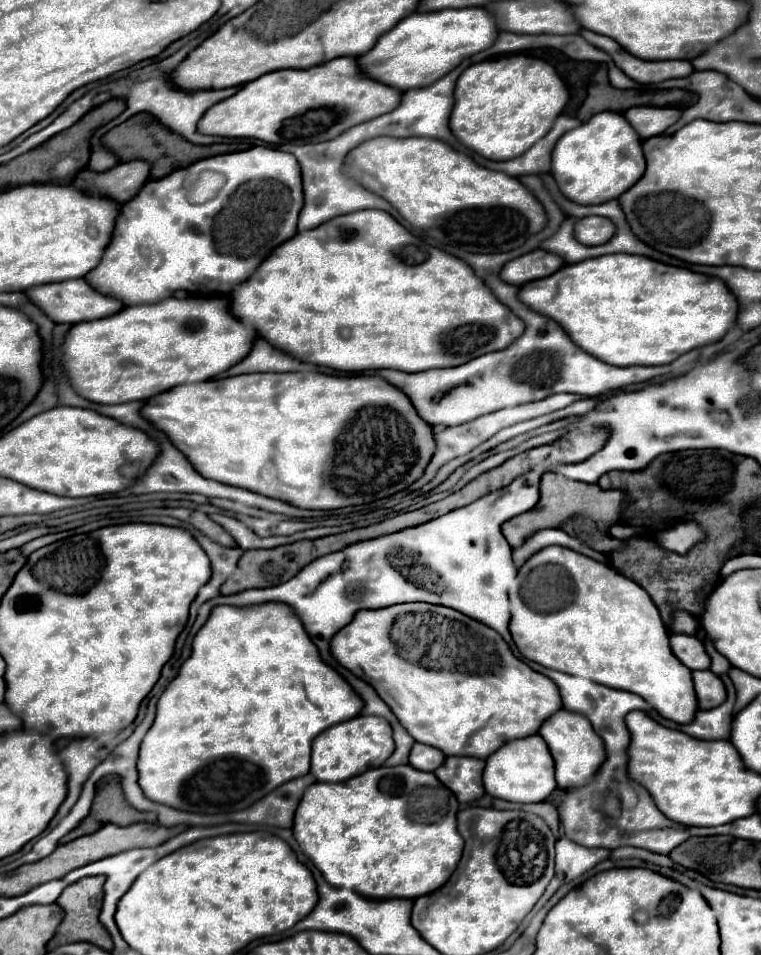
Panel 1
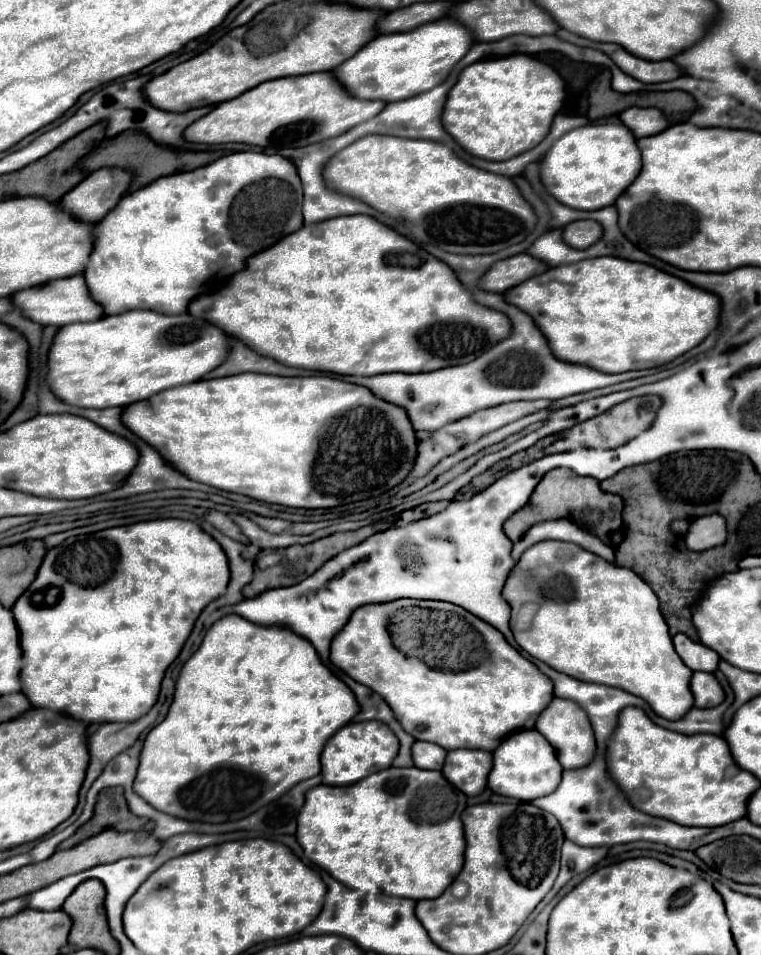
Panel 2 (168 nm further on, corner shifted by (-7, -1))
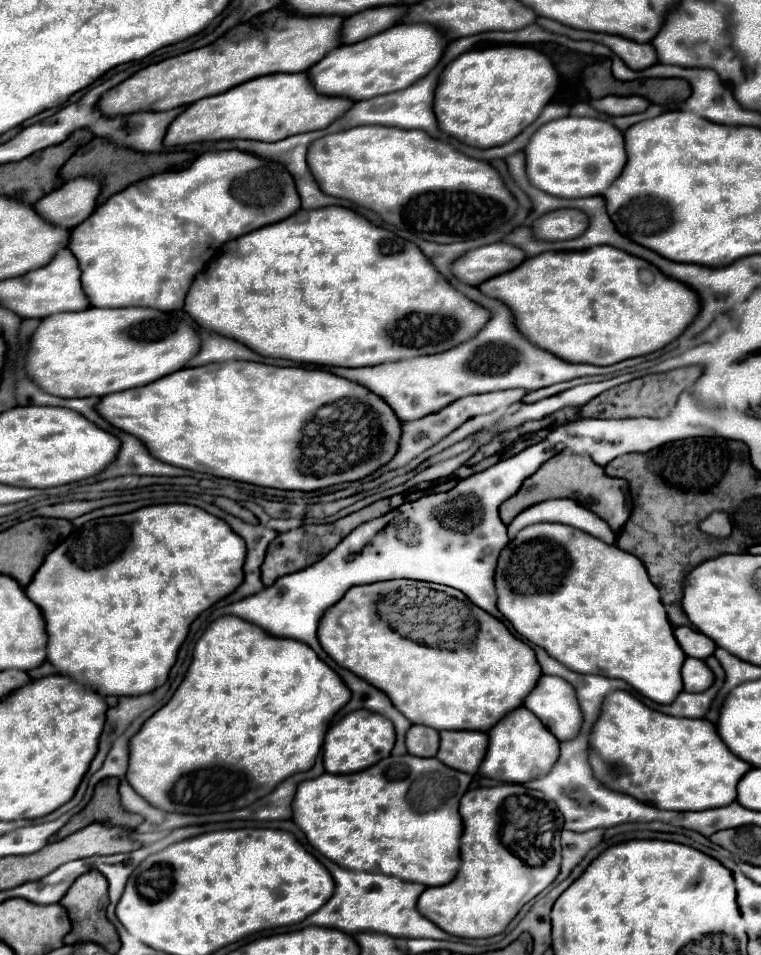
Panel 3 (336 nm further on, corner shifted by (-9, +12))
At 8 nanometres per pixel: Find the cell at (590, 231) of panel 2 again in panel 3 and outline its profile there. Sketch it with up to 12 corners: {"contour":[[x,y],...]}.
{"contour":[[554,210],[532,224],[540,240],[572,240],[586,232],[586,214]]}

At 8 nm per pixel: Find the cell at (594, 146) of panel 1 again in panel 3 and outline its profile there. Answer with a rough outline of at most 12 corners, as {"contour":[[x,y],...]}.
{"contour":[[566,116],[524,148],[528,180],[600,196],[626,166],[608,120]]}

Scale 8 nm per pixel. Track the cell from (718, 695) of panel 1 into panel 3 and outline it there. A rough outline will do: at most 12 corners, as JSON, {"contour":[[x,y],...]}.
{"contour":[[686,658],[682,680],[686,692],[704,692],[714,674],[704,660]]}

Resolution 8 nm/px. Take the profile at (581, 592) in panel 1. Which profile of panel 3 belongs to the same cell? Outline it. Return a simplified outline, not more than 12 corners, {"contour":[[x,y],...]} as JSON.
{"contour":[[566,524],[502,550],[498,610],[658,704],[686,654],[644,564]]}

